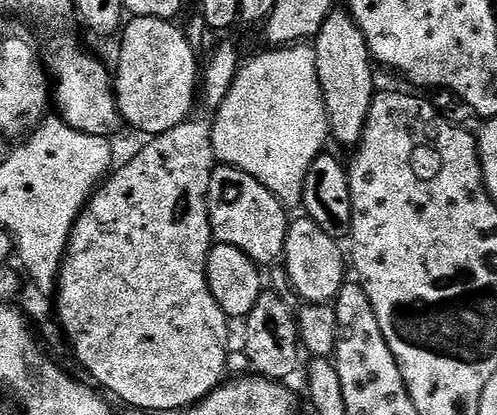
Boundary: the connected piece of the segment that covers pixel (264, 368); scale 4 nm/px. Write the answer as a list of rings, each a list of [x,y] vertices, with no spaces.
[[[266,289],[258,297],[254,309],[250,309],[247,319],[243,320],[244,355],[257,376],[277,381],[288,378],[300,367],[302,344],[300,342],[300,325],[295,310],[285,306],[278,293]]]

